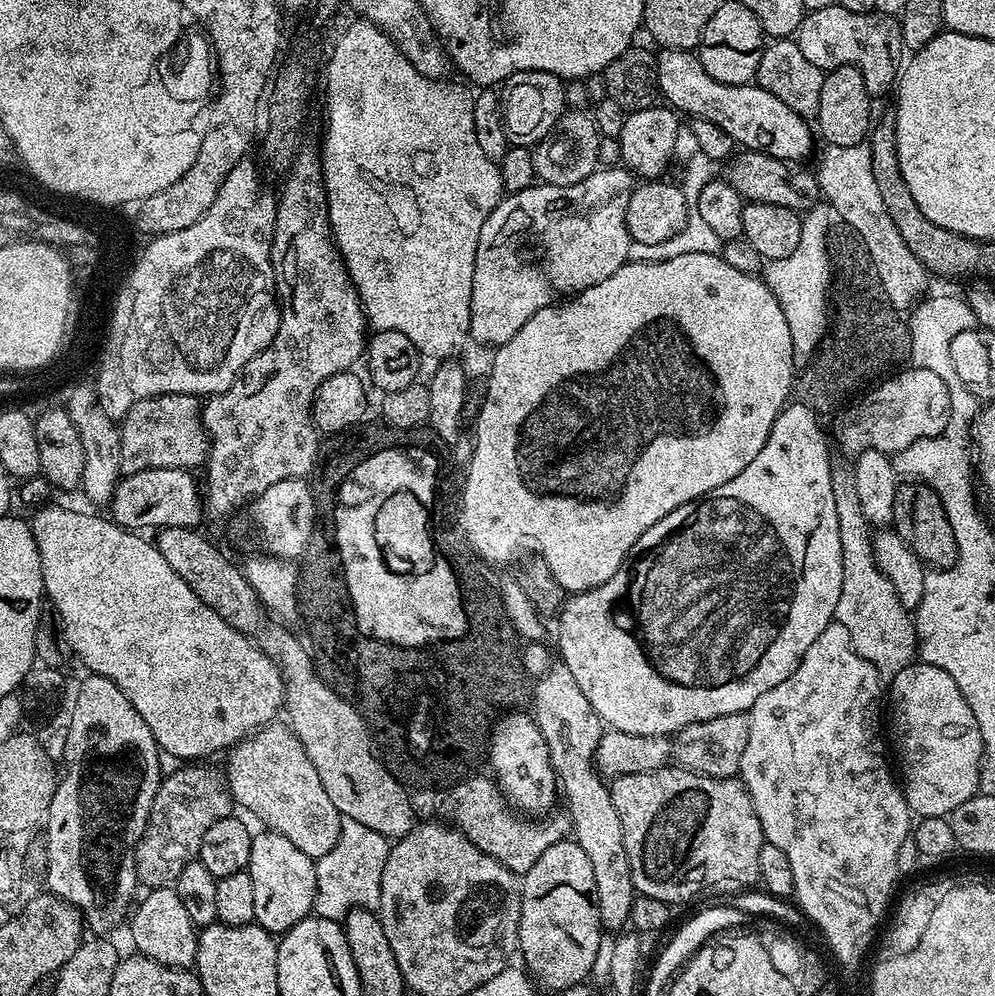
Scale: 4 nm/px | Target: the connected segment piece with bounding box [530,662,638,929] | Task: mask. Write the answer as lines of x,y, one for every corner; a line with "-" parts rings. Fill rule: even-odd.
563,662
553,663
543,676
535,681
530,692
530,715
536,721
542,738
550,750
552,765
556,771
562,796
568,799
567,815
570,832
578,846
582,846
590,867
594,870
596,905
600,911
600,923
605,929
620,928
629,923
630,906
637,898
637,890
630,874
630,862
626,858
626,842
622,838
622,818
614,810
612,789
596,766
598,742
606,728
599,714
586,702
586,694
574,682
574,674

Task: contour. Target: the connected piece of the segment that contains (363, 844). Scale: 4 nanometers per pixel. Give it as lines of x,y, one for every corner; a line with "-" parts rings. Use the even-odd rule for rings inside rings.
343,818
340,822
340,837
330,854
316,860
317,901
341,900
347,906
376,910
380,907
382,870
390,847
389,837
354,822
354,818

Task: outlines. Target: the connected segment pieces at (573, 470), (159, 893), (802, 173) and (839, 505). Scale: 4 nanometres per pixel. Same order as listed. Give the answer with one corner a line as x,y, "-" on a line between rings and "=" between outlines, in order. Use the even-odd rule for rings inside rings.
678,254
678,258
652,263
625,262
610,278
602,278
598,286
590,286
563,302
538,310
510,342
495,349
493,356
496,357
492,360
484,405
476,416
464,493
460,496
460,528
469,546
492,564
508,564
523,548
530,548
531,553
541,556
546,566
550,566
550,574
554,574
568,594
602,586
602,582
619,570
634,542
638,542
654,522
666,518
670,510
678,510
684,501
699,500
703,493
730,482
730,478
738,478
738,474
758,458
758,450
766,446
772,422
789,403
791,396
788,395
794,392
790,326
786,326
786,314
782,314
778,298
774,298
759,275
742,274
742,270
726,266
720,254
=
175,887
154,888
147,895
140,905
139,903
135,905
130,916
132,940
136,943
135,951
171,968
191,969
196,963
198,929
190,922
190,914
186,914
186,910
182,907
182,901
179,900
=
740,150
723,168
723,179
727,180
730,186
734,186
734,190
744,197
745,201
786,206
798,213
803,213
817,203
818,185
815,175
811,171
807,172
804,166
793,166
789,161
768,156
759,150
=
833,463
832,485
834,506
838,512
838,539
842,542
842,592
838,594
835,623
846,626
850,642
866,662
873,664
881,677
891,678
898,670
906,670
918,656
916,625
909,609
902,606
896,588
876,566
872,556
870,525
862,514
862,502
858,499
858,486
854,474
846,463

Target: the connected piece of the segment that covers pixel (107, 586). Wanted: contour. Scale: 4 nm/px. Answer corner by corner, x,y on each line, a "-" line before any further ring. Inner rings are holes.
48,502
37,507
33,511
36,513
33,514
32,520
30,519
30,538
36,544
36,554
42,570
47,599
50,604
52,600
51,607
58,617
58,623
66,642
73,650
75,659
88,664
89,673
110,678
116,683
118,690
122,690
122,694
130,698
130,706
134,706
134,710
142,714
146,726
150,726
150,734
154,734
156,745
161,753
168,755
169,752
170,755
177,756
180,762
200,762
208,758
204,756
212,756
215,752
223,753
231,749
232,745
240,743
245,736
252,735
253,732
277,719
278,708
281,709
284,704
284,679
276,663
258,645
247,640
238,630
234,630
234,626
218,618
218,614
214,614
214,610
210,610
210,606
206,606
206,602
202,602
202,598
198,598
198,594
194,594
194,590
190,590
190,586
186,586
186,582
182,582
182,578
174,574
170,562
162,558
162,554
151,539
143,540
140,537
143,535
120,527
107,515
91,516
88,512
75,512
72,508
59,508
52,503

